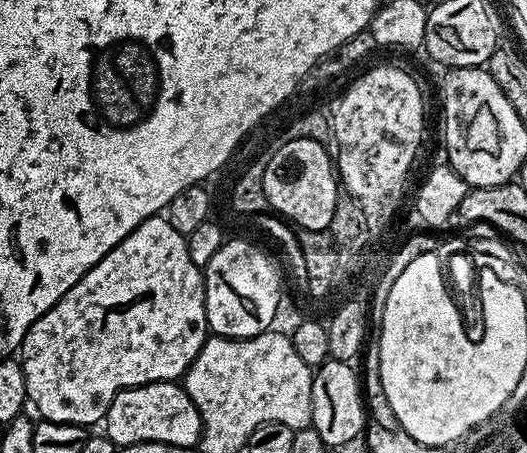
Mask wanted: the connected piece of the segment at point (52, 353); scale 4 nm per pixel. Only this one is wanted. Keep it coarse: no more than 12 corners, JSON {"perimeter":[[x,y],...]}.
{"perimeter":[[147,217],[29,327],[43,420],[183,378],[204,274]]}

